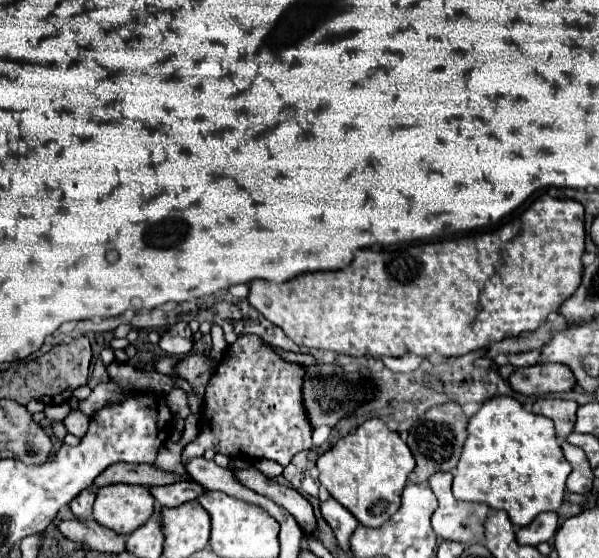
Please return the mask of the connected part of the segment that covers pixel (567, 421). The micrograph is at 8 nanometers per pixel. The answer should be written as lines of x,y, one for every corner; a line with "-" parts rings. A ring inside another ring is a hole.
540,398
532,404
534,414
542,414
554,420
558,440
566,440
568,434
574,430
576,410
578,404
574,400
562,400
562,398

